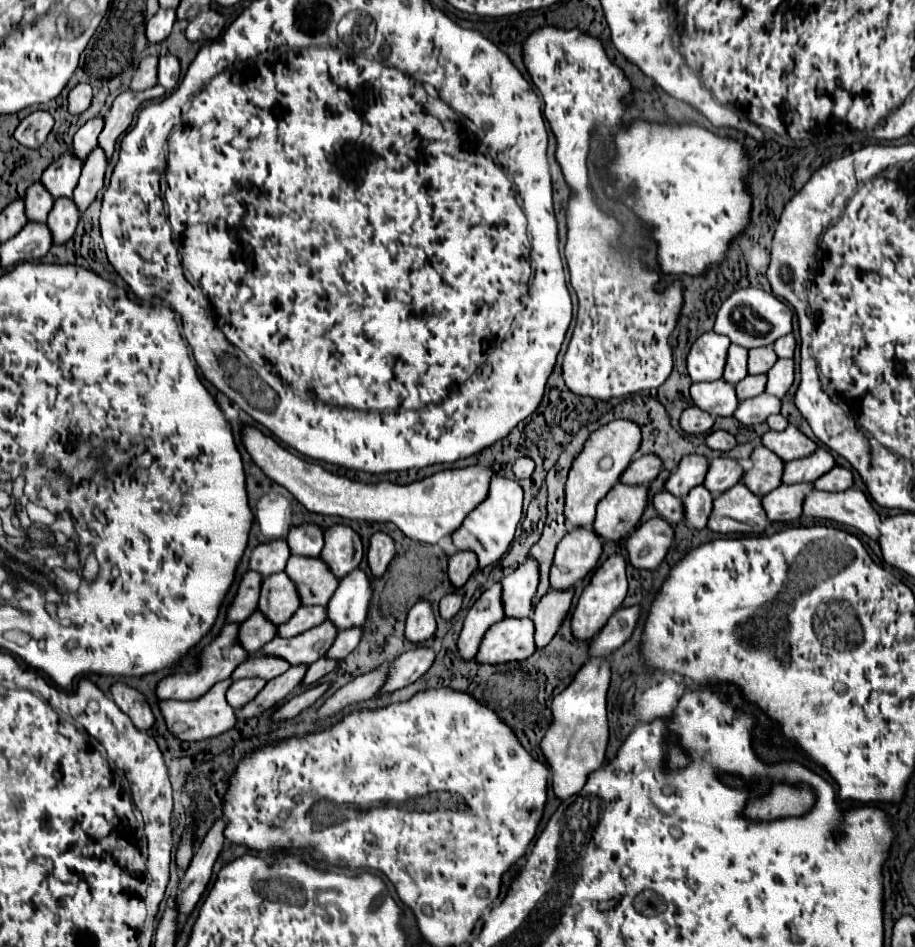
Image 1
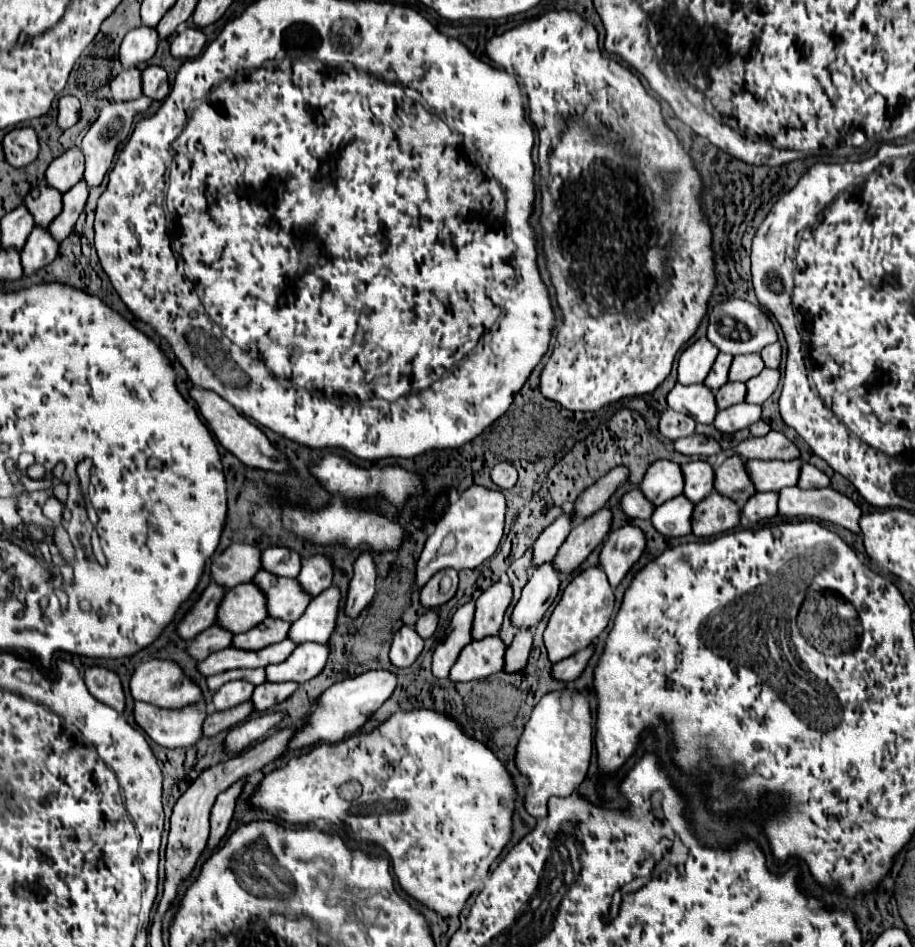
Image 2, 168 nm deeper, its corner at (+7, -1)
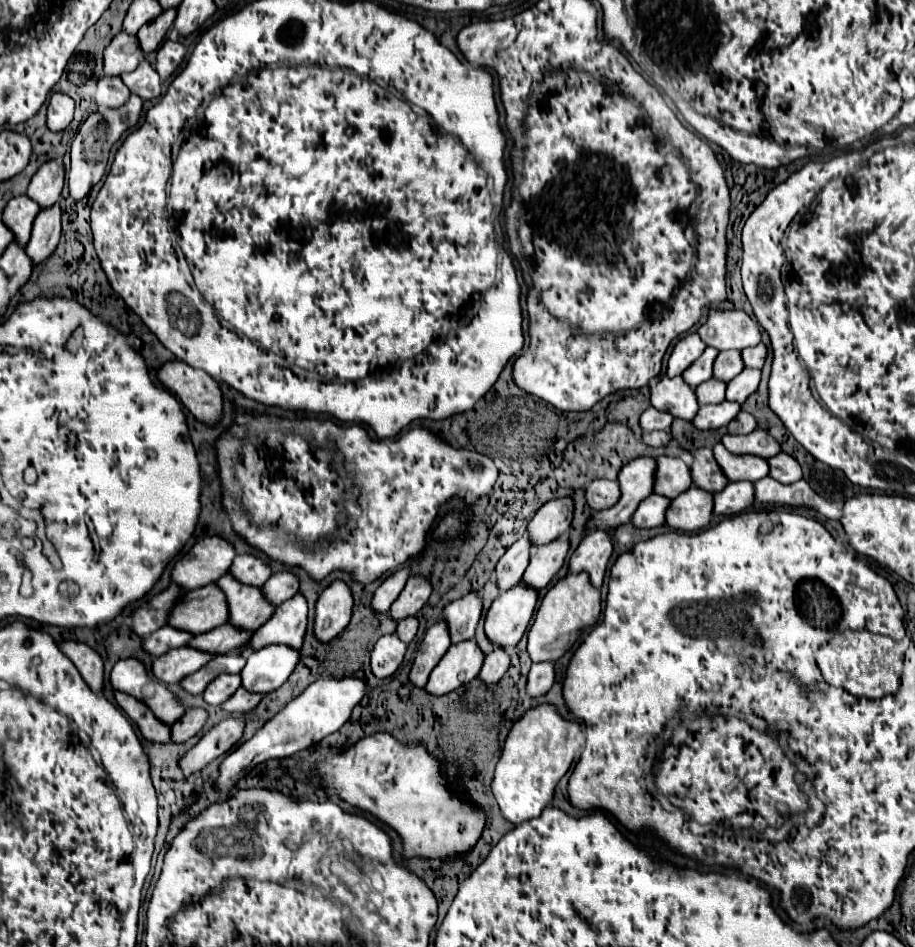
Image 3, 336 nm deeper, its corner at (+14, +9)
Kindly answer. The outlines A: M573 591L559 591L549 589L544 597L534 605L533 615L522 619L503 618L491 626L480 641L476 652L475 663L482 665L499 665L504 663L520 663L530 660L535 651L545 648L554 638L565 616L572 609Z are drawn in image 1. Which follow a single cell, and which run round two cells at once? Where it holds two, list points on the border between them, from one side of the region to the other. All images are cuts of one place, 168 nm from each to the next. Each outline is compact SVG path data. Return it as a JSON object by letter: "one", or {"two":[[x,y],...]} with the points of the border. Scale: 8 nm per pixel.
{"A":{"two":[[531,617],[533,634],[535,650]]}}

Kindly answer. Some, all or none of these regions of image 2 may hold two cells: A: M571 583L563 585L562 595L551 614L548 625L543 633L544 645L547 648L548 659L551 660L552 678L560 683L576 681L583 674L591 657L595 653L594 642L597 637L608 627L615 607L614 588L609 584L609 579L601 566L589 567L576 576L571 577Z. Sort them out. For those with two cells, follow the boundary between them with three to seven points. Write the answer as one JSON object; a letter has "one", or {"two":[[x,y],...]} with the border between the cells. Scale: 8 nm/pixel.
{"A":{"two":[[593,643],[591,642],[552,664]]}}

